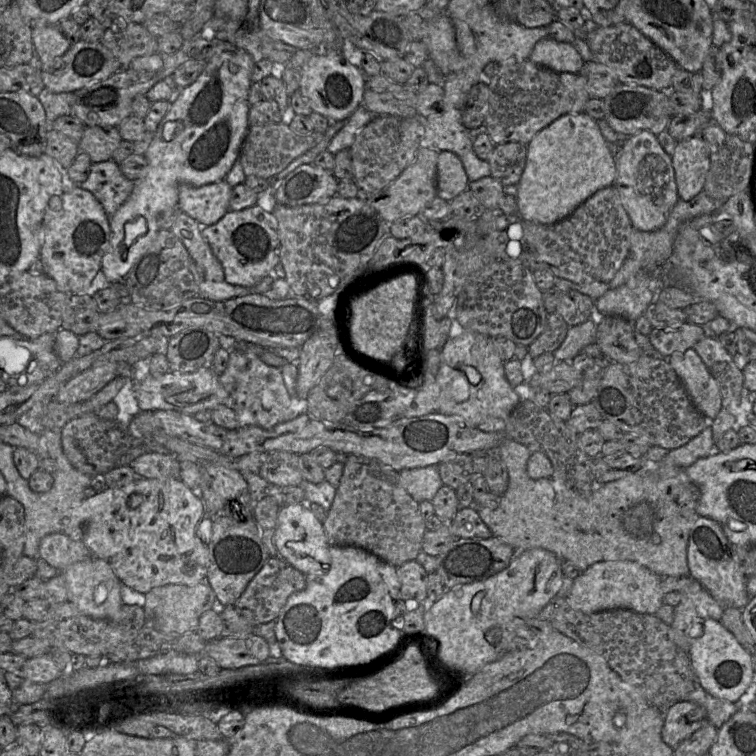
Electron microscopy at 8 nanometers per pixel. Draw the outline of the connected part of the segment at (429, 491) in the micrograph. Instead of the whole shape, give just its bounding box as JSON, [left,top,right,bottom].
[399,465,443,502]

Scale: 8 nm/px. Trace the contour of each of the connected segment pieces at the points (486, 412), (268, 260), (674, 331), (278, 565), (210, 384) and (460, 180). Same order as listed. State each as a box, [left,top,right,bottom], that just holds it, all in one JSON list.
[[436,331,521,427],[201,204,280,287],[648,321,705,358],[233,556,306,626],[114,368,230,424],[436,152,469,202]]

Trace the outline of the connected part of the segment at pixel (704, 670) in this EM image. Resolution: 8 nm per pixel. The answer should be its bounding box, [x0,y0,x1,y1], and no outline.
[688,619,754,702]

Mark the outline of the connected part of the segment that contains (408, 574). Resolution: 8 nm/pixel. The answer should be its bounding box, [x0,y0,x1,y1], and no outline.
[397,559,428,602]

